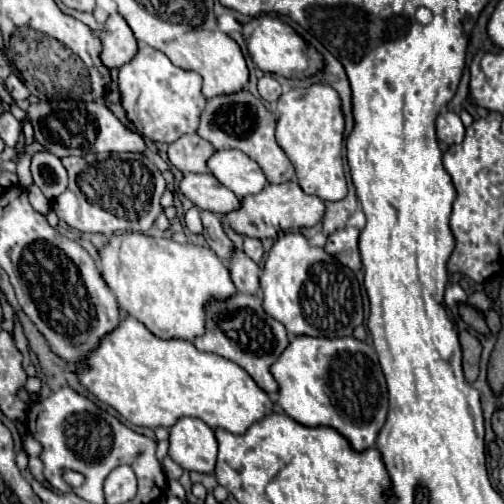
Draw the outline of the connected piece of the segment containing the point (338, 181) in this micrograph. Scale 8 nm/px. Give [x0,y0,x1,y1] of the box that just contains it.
[275,83,347,201]

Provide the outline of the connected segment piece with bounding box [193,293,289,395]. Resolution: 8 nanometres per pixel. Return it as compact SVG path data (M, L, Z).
M237 293L227 301L211 301L205 311L207 331L203 337L197 337L193 345L199 351L209 351L237 363L265 393L275 395L279 391L279 385L269 369L277 361L281 351L285 351L285 347L289 345L289 333L285 331L285 327L263 311L261 299L257 295Z

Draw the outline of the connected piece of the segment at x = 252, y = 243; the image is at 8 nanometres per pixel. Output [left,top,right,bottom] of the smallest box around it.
[245,237,263,263]

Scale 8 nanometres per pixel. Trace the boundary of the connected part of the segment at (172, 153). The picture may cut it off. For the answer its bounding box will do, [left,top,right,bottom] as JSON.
[167,135,215,173]

